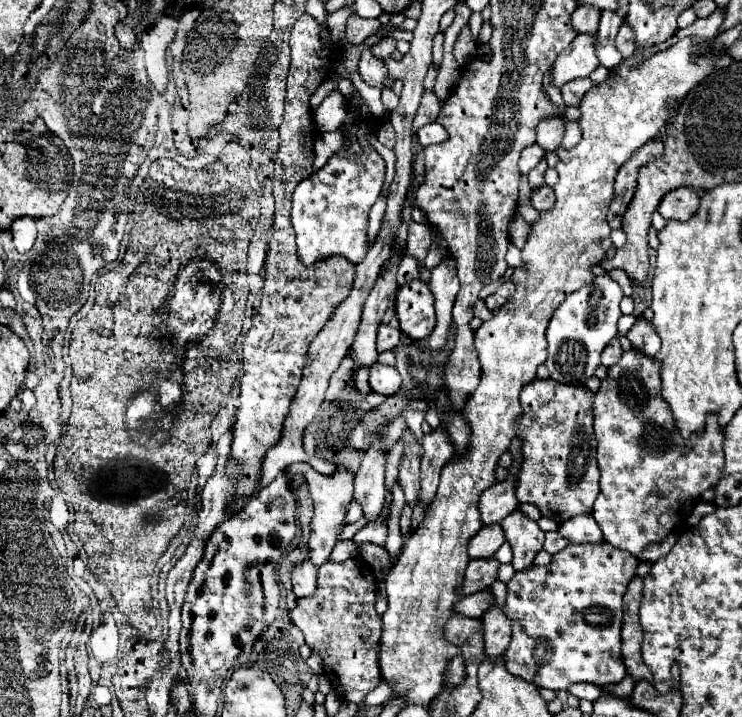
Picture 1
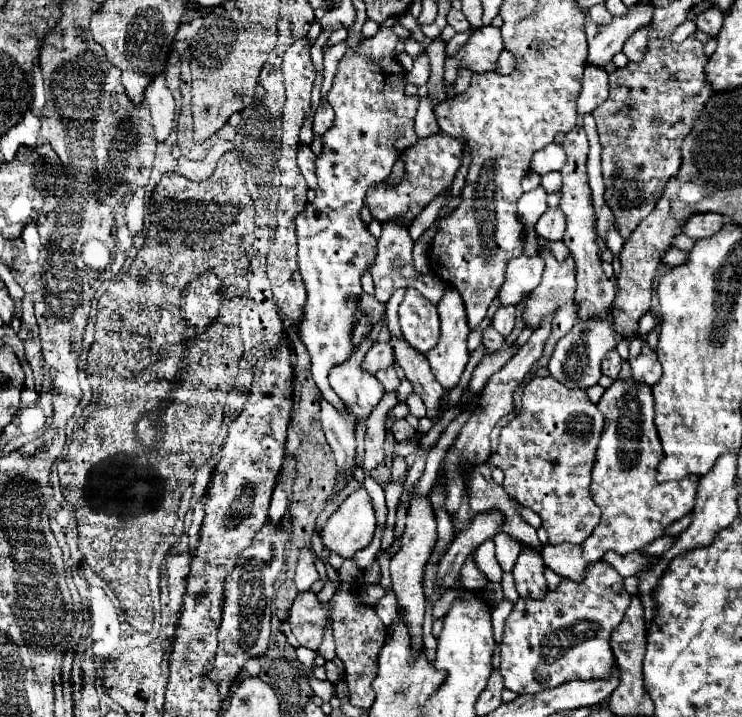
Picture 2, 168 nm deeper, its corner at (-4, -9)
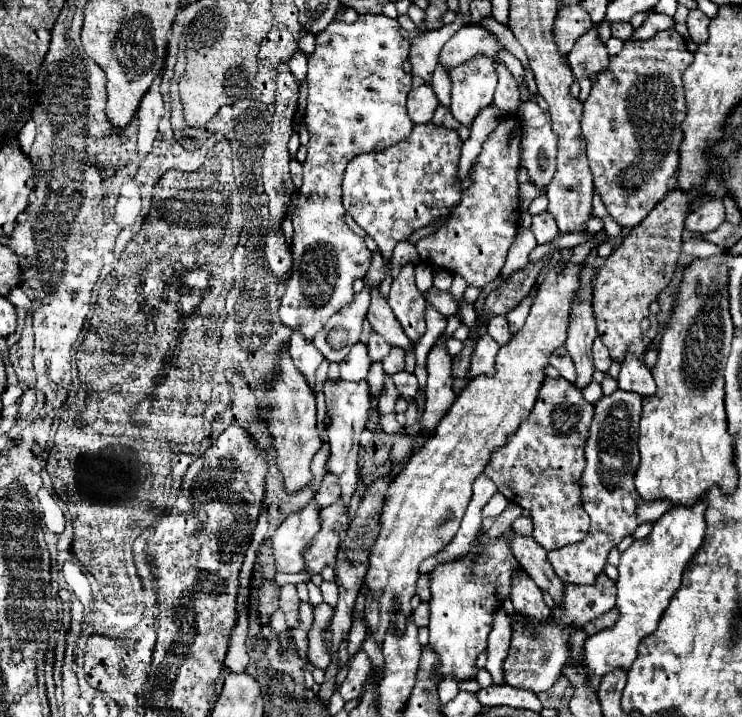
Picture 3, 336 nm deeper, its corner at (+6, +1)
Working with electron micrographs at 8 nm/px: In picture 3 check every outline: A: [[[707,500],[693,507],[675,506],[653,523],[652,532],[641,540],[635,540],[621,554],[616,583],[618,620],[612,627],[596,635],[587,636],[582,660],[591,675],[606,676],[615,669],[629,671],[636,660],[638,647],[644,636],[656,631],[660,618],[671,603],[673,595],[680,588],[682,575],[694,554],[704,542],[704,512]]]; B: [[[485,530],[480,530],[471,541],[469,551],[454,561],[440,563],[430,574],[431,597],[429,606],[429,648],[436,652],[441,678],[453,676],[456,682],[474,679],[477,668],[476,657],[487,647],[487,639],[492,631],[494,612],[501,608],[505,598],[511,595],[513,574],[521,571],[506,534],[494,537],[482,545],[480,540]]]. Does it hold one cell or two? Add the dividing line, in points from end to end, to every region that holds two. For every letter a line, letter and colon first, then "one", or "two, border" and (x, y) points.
A: one
B: one

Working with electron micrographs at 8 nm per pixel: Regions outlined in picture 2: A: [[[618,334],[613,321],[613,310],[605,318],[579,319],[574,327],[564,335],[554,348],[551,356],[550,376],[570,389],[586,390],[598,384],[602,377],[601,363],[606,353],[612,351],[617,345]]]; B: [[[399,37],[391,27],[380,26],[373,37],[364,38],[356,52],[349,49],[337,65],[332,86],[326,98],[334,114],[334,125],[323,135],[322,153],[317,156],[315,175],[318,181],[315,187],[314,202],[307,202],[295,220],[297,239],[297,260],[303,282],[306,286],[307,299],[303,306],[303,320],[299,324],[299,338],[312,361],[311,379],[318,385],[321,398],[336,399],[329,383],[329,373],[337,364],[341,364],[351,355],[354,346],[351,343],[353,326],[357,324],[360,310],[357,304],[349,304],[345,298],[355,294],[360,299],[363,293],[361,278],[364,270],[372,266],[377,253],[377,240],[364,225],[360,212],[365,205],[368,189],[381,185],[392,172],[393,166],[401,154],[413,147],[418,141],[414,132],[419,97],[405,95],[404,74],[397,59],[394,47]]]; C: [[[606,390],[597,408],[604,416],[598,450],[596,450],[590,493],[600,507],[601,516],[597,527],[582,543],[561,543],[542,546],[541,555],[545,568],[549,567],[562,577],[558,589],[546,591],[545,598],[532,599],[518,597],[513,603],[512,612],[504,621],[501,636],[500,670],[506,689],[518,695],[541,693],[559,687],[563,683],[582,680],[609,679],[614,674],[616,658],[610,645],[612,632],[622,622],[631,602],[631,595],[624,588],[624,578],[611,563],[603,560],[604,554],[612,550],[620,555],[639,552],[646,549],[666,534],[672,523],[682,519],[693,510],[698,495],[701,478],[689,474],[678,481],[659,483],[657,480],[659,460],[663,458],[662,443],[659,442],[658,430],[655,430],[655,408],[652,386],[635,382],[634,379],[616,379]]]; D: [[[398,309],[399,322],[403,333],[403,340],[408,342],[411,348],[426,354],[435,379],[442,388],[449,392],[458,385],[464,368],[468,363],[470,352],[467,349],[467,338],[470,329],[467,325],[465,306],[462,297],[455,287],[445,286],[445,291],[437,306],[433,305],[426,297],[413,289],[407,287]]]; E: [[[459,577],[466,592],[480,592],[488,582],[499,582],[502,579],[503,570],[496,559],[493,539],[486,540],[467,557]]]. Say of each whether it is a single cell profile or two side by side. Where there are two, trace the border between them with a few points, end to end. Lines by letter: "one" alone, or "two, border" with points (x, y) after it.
A: one
B: one
C: two, border (602, 560), (592, 561), (585, 568), (581, 579), (575, 581), (568, 577), (562, 578)
D: two, border (437, 306), (440, 322), (438, 339), (424, 353)
E: two, border (472, 554), (471, 559), (473, 563), (489, 581)

